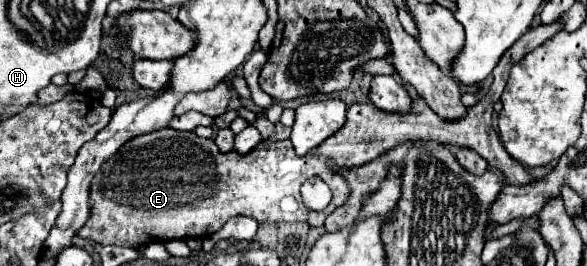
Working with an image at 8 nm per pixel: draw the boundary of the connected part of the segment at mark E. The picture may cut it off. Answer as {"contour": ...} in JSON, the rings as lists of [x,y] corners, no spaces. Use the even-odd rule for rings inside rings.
{"contour":[[[561,21],[531,27],[501,57],[501,63],[493,71],[489,93],[469,109],[465,119],[459,119],[457,123],[445,123],[445,119],[439,119],[439,115],[427,107],[423,97],[413,99],[411,111],[407,113],[389,113],[373,107],[373,103],[355,103],[347,109],[347,123],[303,157],[293,151],[289,139],[277,143],[261,141],[251,153],[239,155],[235,151],[219,153],[213,139],[201,139],[193,131],[173,131],[165,127],[137,135],[107,159],[93,177],[89,187],[91,215],[77,235],[119,247],[141,247],[149,241],[205,239],[217,233],[235,215],[253,217],[259,223],[305,221],[311,227],[323,227],[327,215],[341,207],[349,197],[347,181],[329,169],[329,161],[341,169],[361,167],[405,141],[437,141],[441,145],[467,147],[483,157],[489,167],[501,171],[507,185],[529,185],[535,177],[519,161],[511,159],[491,125],[493,103],[499,101],[503,93],[509,67],[561,29]],[[311,177],[321,177],[333,191],[333,199],[323,211],[311,211],[301,201],[299,189]]]}

